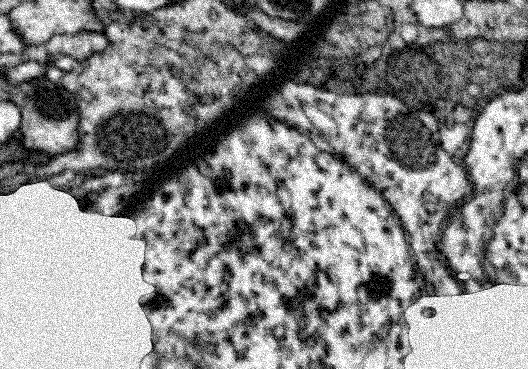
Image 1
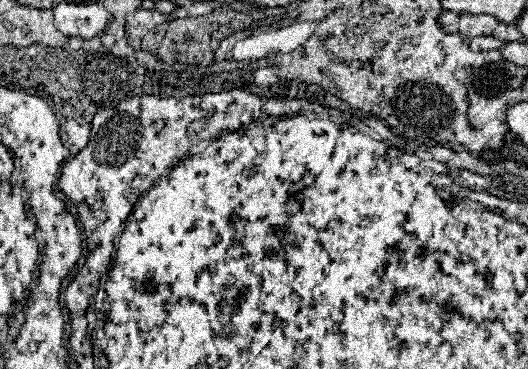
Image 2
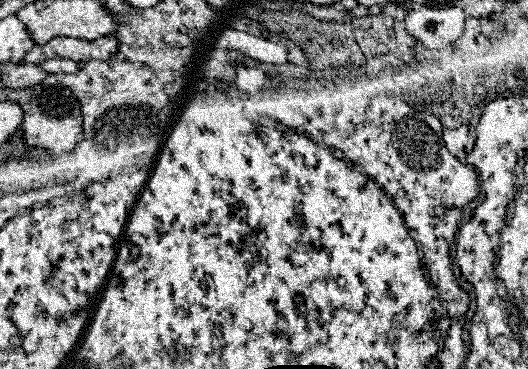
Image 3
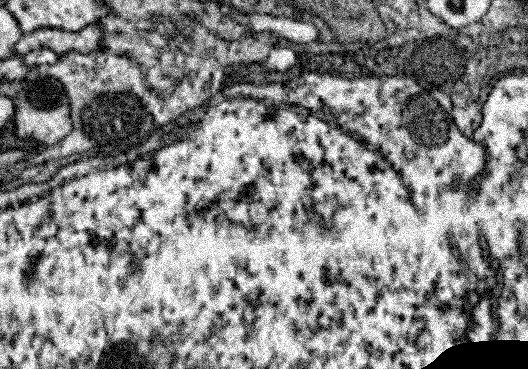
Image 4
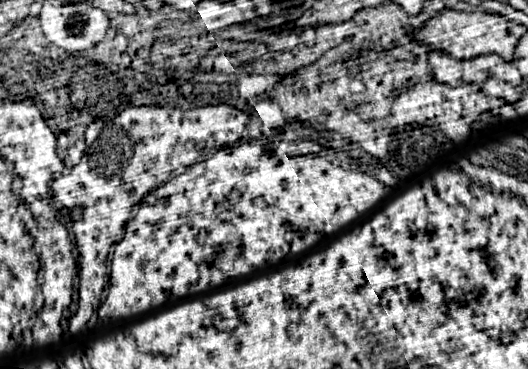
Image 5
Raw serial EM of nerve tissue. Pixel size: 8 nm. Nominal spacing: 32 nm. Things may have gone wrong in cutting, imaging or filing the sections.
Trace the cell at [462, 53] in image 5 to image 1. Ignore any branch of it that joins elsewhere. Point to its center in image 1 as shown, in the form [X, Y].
[36, 22]

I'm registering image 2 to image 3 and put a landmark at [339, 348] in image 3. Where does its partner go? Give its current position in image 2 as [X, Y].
[200, 341]

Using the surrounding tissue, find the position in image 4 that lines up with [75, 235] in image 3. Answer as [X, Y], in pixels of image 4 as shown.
[53, 232]

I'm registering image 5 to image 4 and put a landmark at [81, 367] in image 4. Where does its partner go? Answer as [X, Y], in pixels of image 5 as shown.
[461, 361]

